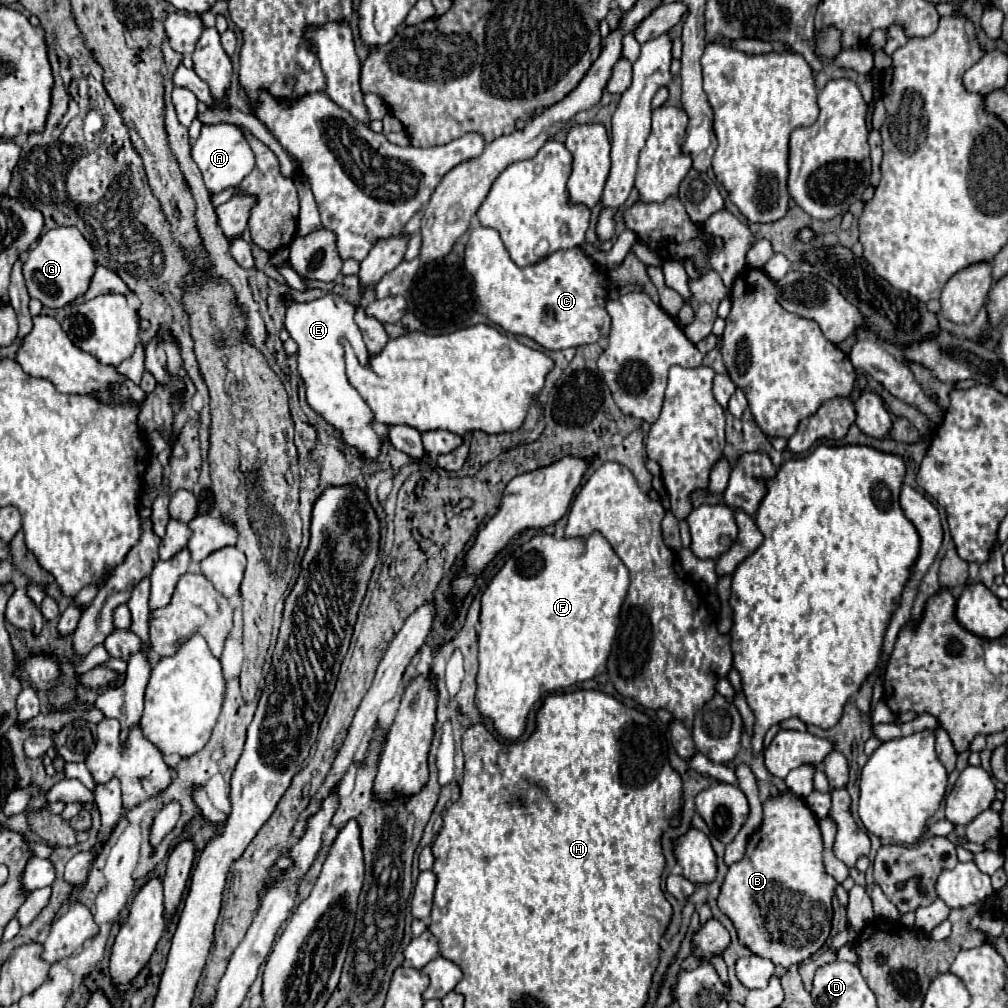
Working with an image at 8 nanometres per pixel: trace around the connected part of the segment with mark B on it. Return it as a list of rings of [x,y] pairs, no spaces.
[[[783,794],[763,802],[763,822],[749,836],[743,860],[729,866],[717,904],[735,924],[743,946],[777,966],[789,968],[791,964],[801,964],[825,944],[831,930],[831,894],[835,886],[835,878],[825,872],[821,830],[813,812],[795,794]]]

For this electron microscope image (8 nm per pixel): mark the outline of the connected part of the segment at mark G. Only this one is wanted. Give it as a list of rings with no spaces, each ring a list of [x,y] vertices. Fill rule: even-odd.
[[[59,226],[45,232],[39,238],[37,248],[29,252],[29,258],[23,264],[23,276],[29,288],[29,296],[37,298],[43,306],[49,308],[63,308],[73,298],[85,294],[93,270],[95,270],[95,258],[93,252],[89,250],[89,242],[77,228],[71,226]]]

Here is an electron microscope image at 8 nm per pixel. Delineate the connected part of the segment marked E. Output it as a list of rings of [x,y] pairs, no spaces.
[[[291,294],[283,296],[283,306],[285,306],[285,320],[283,320],[283,328],[291,334],[291,338],[297,342],[299,350],[299,374],[305,382],[307,388],[307,402],[313,410],[317,410],[327,422],[331,422],[343,436],[343,442],[349,446],[359,448],[365,456],[375,458],[379,454],[379,442],[385,438],[385,430],[375,430],[375,422],[373,422],[373,414],[369,410],[369,406],[365,404],[365,400],[357,394],[357,390],[349,384],[347,374],[345,374],[345,358],[343,358],[343,344],[341,340],[347,340],[353,348],[355,354],[359,358],[359,362],[367,362],[369,352],[365,348],[365,342],[361,338],[361,330],[357,328],[353,314],[355,314],[355,306],[349,304],[341,294],[325,294],[321,298],[315,298],[311,302],[297,302],[293,300]]]

